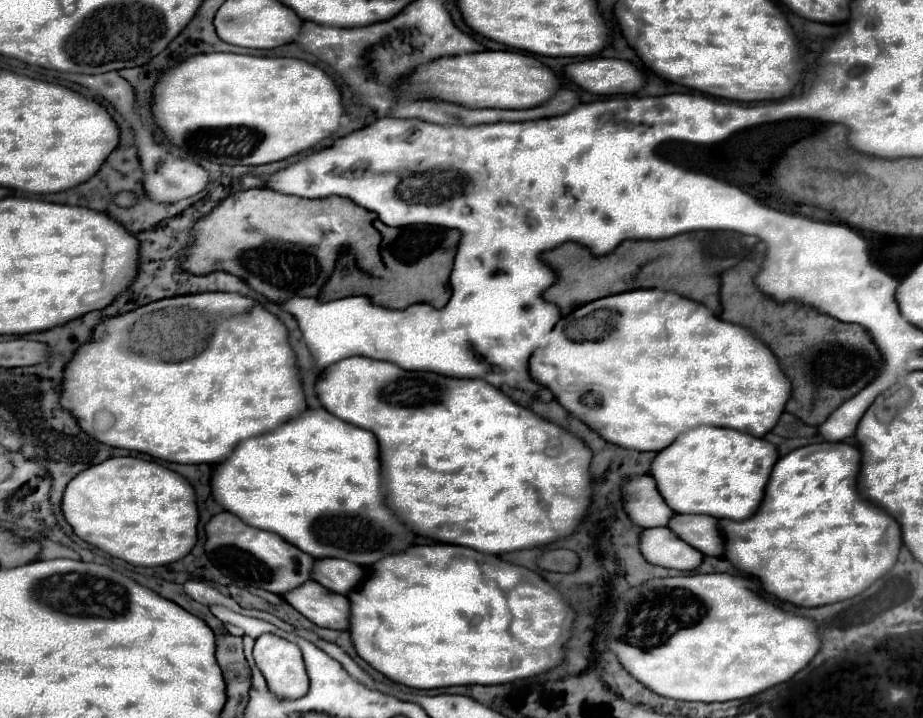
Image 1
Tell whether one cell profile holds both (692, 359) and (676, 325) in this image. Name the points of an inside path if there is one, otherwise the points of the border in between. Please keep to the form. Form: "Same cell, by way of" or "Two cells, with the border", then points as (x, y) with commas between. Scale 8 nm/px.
Same cell, by way of (694, 353)

